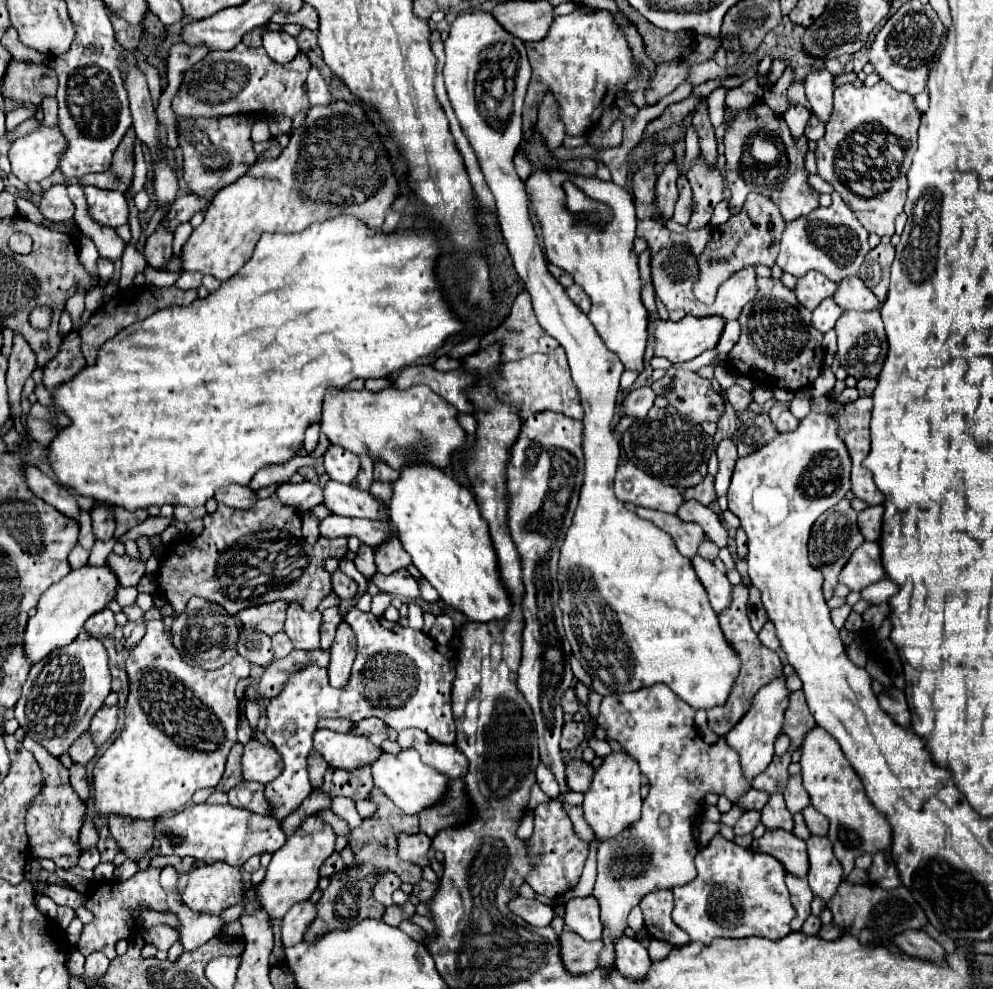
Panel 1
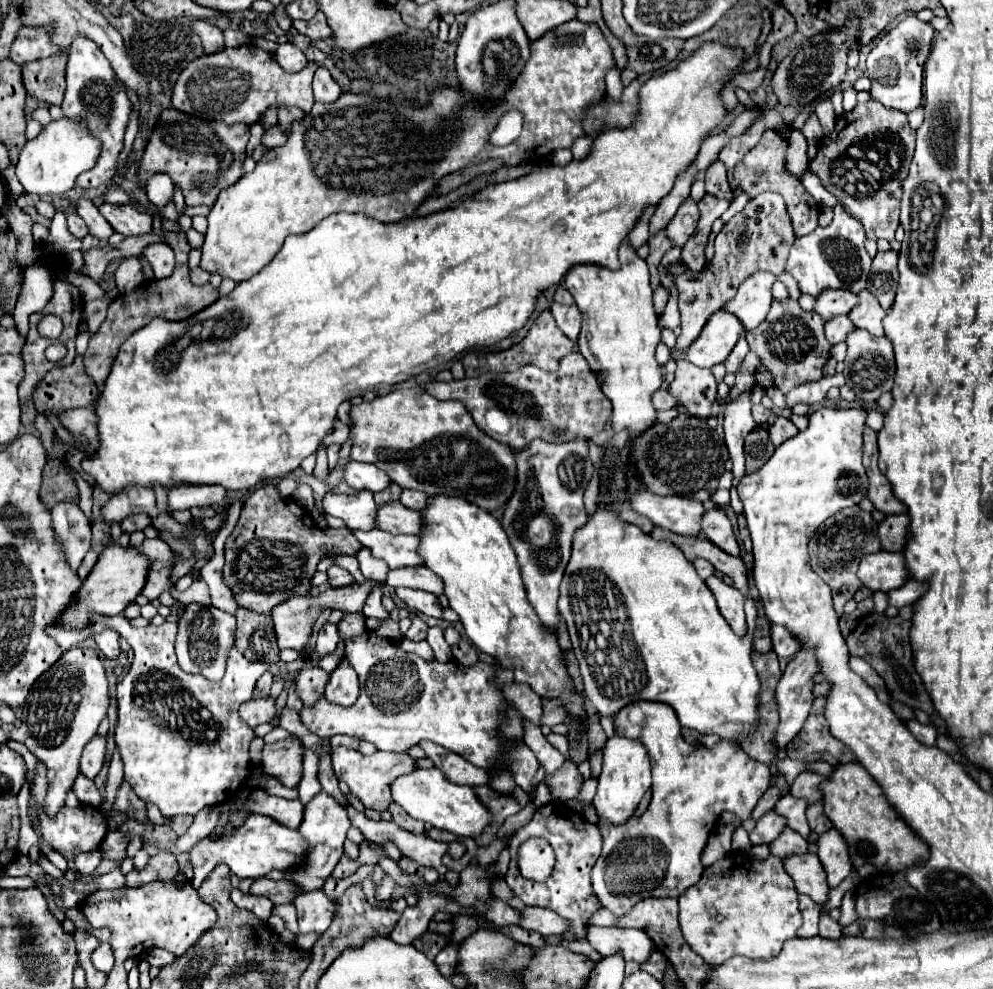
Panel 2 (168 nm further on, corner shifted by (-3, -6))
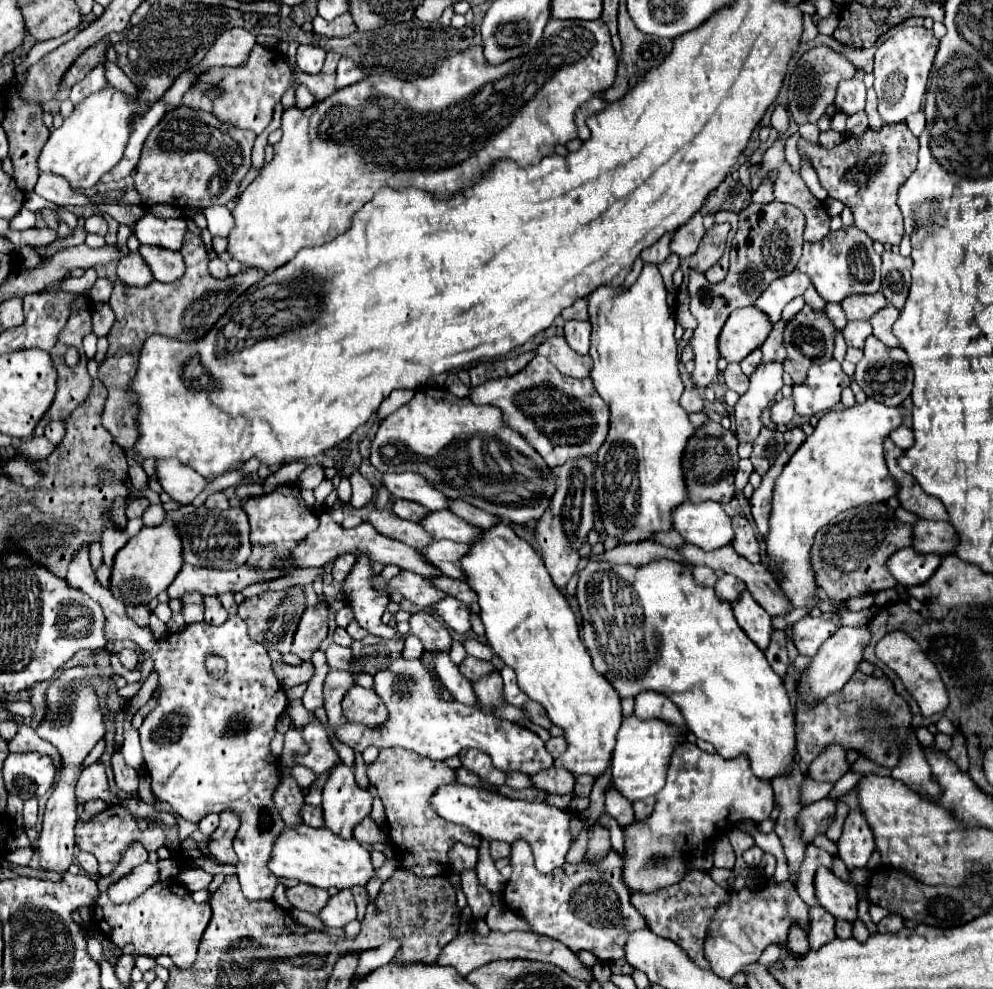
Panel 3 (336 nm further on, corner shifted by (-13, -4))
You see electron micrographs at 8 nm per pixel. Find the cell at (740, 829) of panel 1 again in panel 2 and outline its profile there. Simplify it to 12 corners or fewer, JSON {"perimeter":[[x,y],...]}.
{"perimeter":[[767,812],[749,832],[751,844],[769,844],[787,826],[785,818]]}

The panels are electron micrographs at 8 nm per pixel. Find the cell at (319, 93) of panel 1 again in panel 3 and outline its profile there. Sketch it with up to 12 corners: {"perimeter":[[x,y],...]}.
{"perimeter":[[341,58],[337,66],[337,88],[351,86],[363,78],[361,64]]}

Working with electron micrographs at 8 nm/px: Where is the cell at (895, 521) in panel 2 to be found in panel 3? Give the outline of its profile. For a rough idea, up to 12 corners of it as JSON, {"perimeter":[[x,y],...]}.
{"perimeter":[[917,520],[913,548],[947,556],[959,546],[949,522]]}

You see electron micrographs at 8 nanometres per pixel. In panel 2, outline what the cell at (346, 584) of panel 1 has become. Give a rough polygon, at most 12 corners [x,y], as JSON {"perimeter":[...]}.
{"perimeter":[[339,566],[327,570],[331,588],[355,584],[353,576]]}

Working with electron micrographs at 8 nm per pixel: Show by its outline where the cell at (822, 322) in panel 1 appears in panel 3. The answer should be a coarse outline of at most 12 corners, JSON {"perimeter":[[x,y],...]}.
{"perimeter":[[867,320],[847,322],[847,346],[863,348],[873,328]]}

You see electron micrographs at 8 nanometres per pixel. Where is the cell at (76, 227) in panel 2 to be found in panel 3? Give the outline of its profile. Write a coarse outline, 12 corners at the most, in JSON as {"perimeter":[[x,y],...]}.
{"perimeter":[[93,214],[85,220],[85,230],[105,236],[107,222],[101,214]]}

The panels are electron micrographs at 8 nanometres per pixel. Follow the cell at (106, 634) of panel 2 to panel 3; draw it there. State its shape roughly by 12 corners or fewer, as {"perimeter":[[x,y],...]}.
{"perimeter":[[121,650],[123,668],[135,670],[139,656],[135,650]]}

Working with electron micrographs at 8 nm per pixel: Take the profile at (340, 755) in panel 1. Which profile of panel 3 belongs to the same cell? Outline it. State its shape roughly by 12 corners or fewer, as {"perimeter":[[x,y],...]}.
{"perimeter":[[403,748],[367,766],[399,868],[441,876],[455,842],[481,838],[445,822],[431,794],[455,770]]}

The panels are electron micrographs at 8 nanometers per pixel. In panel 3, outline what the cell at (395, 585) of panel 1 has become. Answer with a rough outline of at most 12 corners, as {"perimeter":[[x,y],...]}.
{"perimeter":[[453,596],[435,604],[435,612],[459,634],[471,632],[471,610]]}

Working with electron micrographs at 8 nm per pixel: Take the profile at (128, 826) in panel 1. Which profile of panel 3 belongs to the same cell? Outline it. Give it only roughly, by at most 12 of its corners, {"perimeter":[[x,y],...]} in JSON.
{"perimeter":[[121,752],[111,756],[115,782],[125,792],[137,792],[137,772]]}

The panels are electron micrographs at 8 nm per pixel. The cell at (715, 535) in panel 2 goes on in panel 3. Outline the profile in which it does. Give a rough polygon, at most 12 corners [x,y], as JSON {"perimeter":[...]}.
{"perimeter":[[733,518],[733,548],[753,564],[759,542],[745,518]]}

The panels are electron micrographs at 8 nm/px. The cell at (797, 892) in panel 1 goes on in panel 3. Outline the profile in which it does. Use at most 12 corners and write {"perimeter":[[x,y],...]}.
{"perimeter":[[821,906],[809,910],[809,944],[835,938],[835,918]]}

